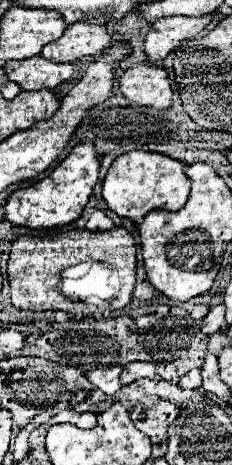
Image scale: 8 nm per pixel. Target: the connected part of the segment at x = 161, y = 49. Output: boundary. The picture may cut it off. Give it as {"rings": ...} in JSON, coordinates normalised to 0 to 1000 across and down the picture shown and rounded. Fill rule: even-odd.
{"rings":[[[737,34],[737,39],[694,39],[677,43],[634,77],[625,77],[625,116],[651,138],[694,138],[720,116],[806,82],[841,82],[901,47],[918,34],[858,34],[858,39],[815,39],[815,34]]]}

